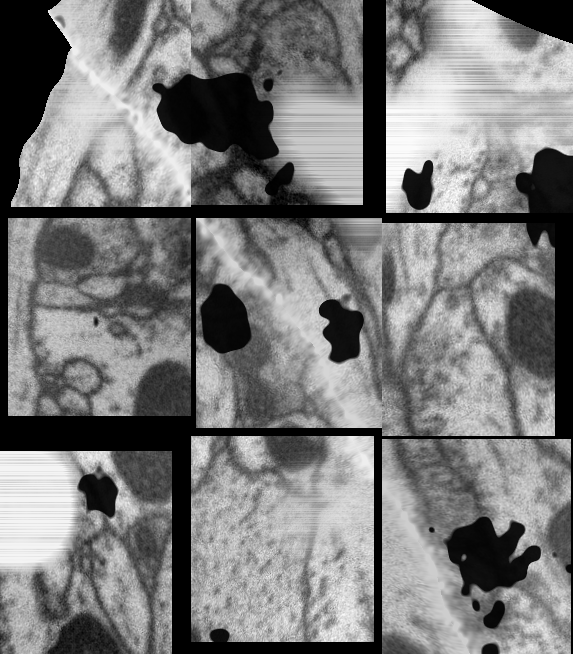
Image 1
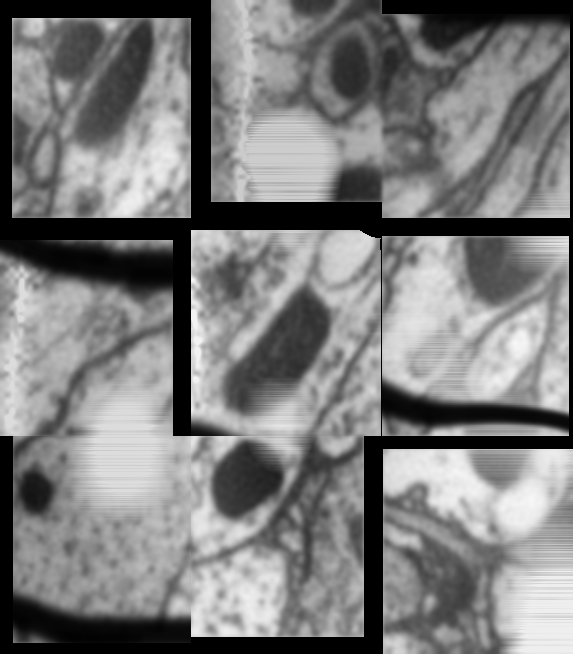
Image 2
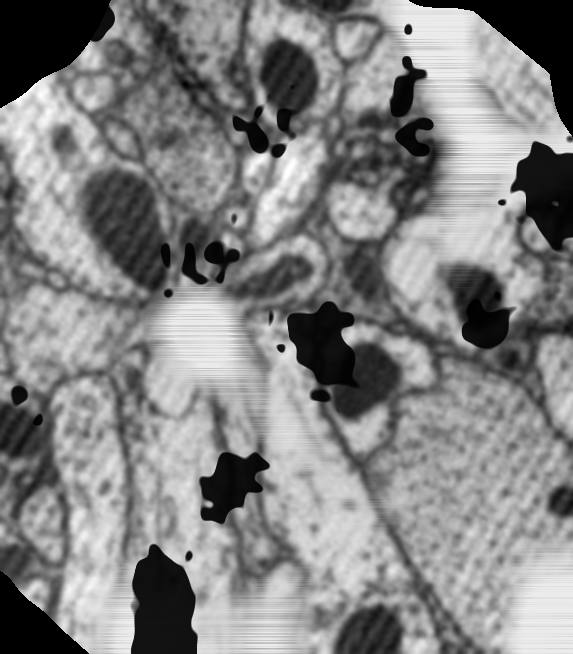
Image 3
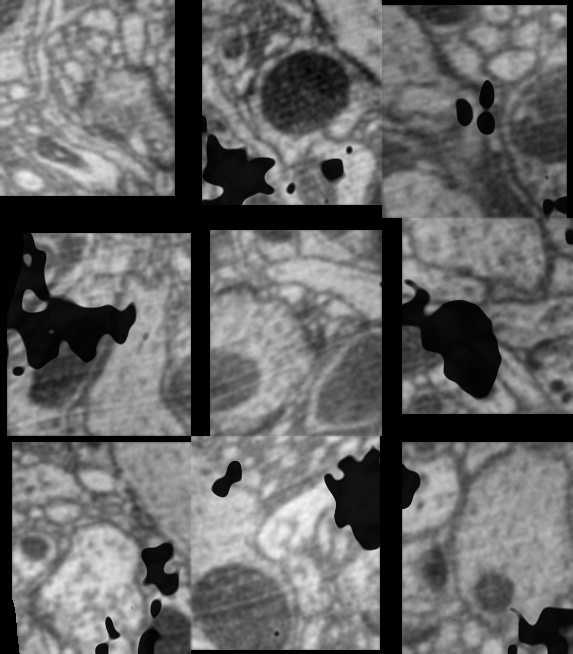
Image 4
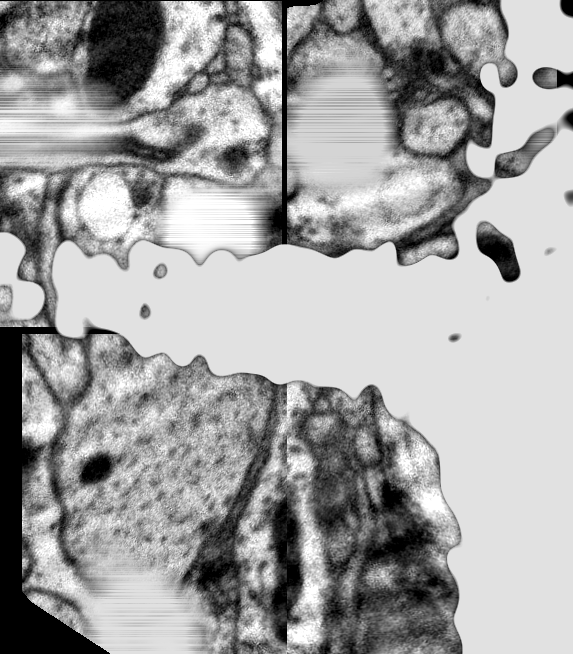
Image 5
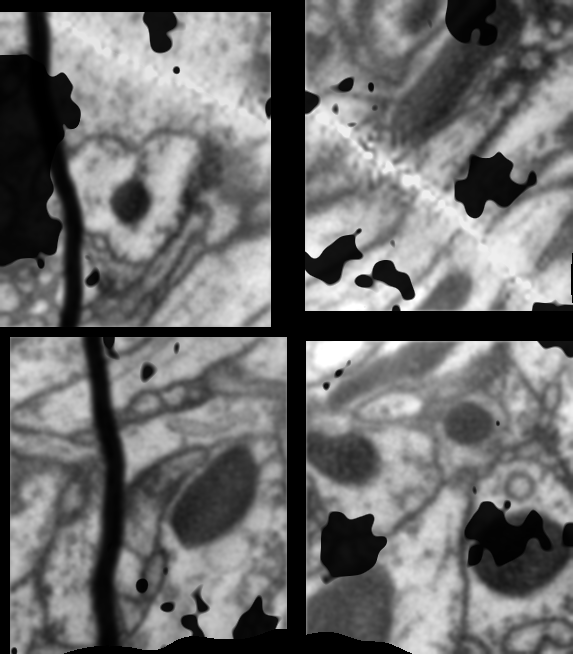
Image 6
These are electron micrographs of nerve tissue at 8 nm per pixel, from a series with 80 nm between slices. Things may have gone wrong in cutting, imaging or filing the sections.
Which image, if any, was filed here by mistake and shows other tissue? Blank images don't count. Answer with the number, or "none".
4

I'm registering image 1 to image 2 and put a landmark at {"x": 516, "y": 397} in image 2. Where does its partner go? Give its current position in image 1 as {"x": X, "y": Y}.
{"x": 138, "y": 546}

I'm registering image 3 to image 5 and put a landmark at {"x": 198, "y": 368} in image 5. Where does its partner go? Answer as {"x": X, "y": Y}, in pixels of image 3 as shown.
{"x": 445, "y": 451}

